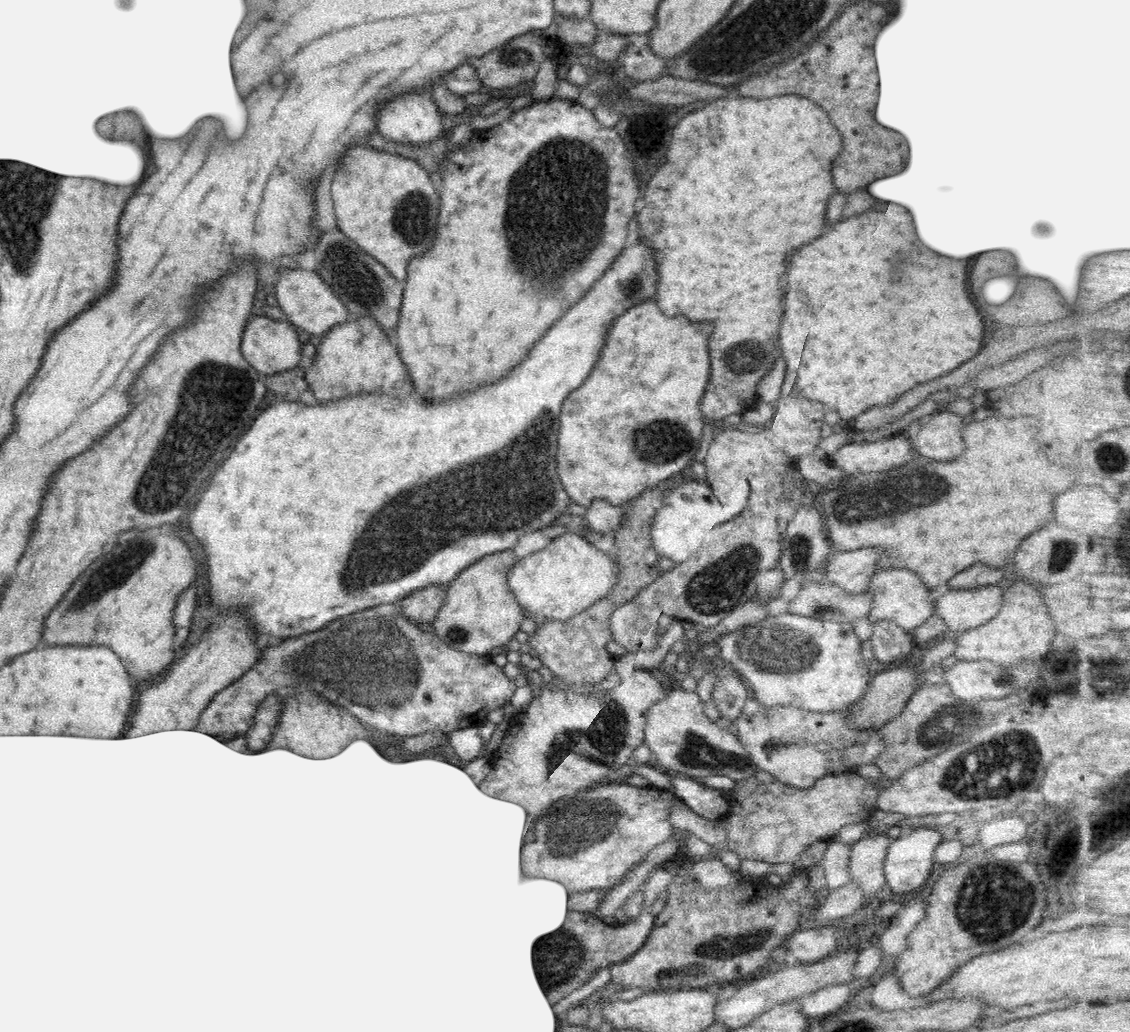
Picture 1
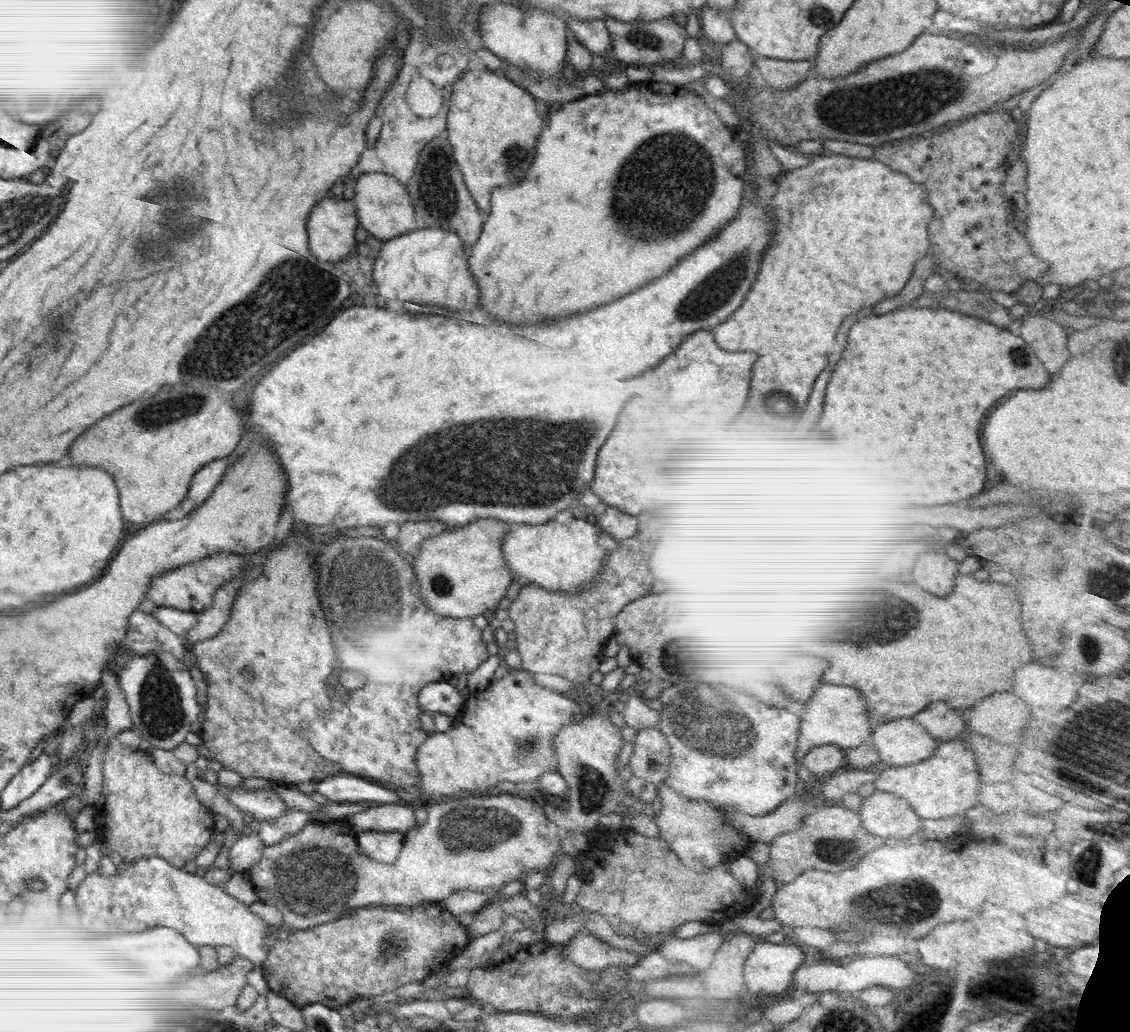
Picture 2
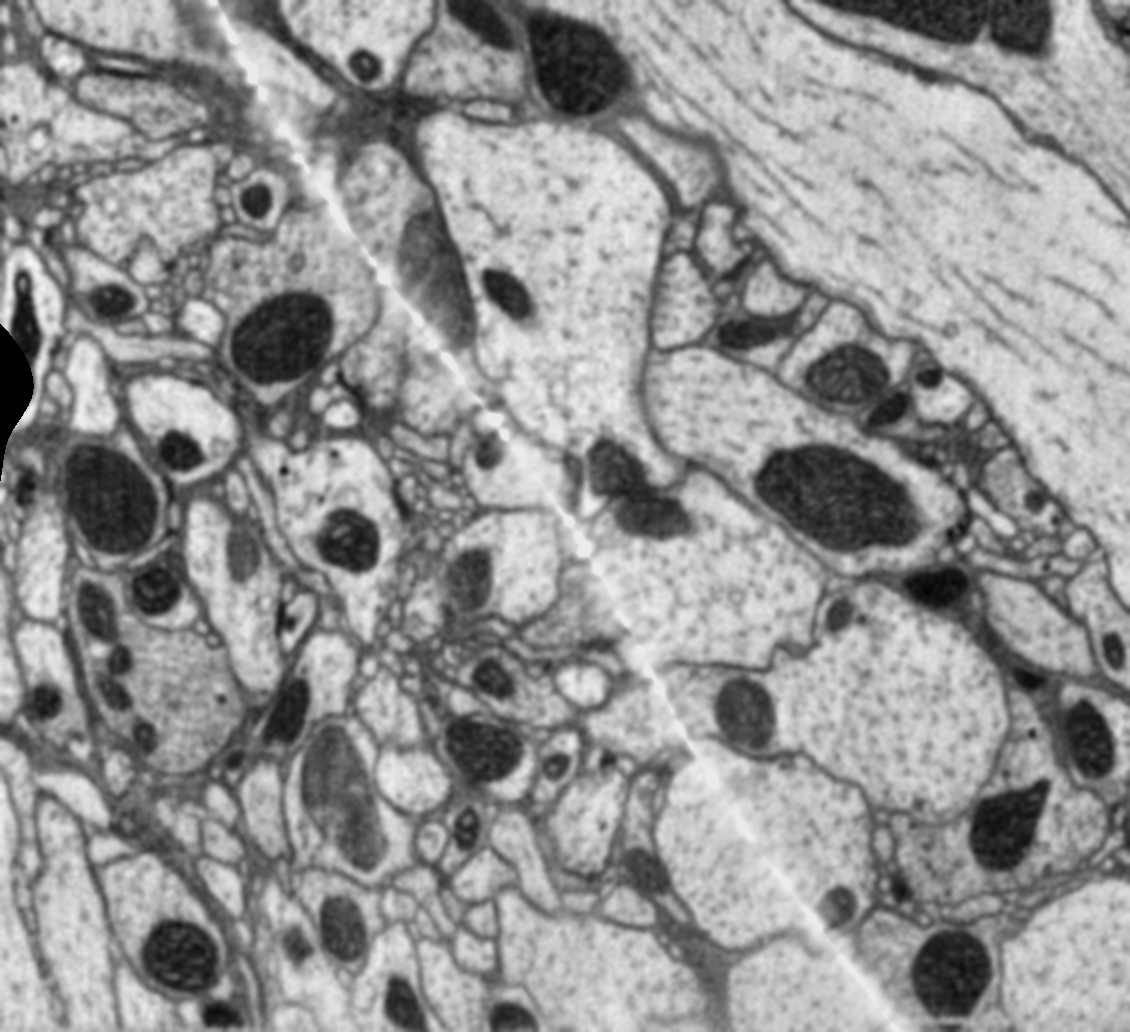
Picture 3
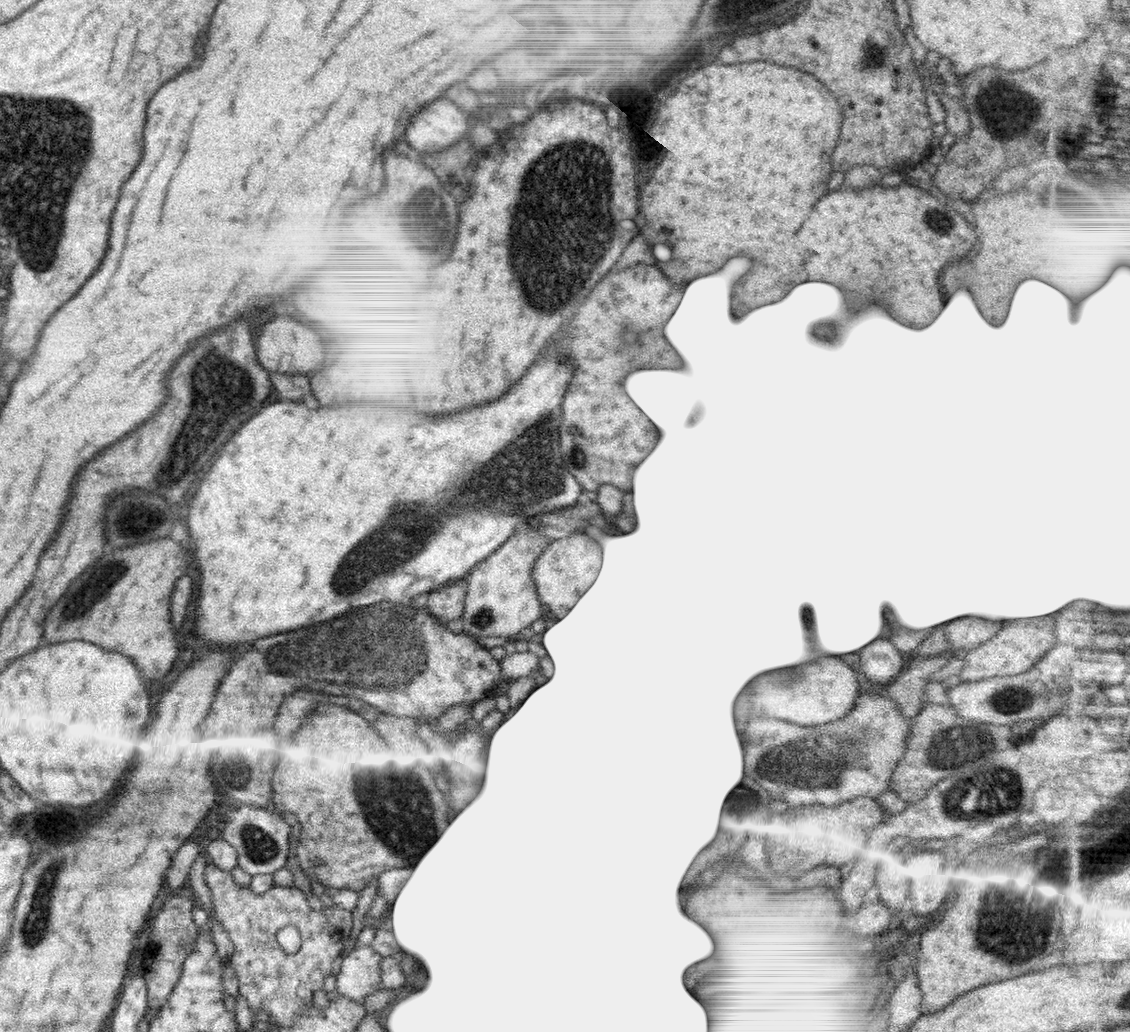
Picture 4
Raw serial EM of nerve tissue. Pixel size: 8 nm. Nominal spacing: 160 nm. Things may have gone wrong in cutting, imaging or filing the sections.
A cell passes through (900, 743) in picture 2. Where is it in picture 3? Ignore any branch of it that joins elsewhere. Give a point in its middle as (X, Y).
(477, 956)

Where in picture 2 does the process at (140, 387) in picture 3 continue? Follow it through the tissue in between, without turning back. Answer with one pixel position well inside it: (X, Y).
(379, 847)

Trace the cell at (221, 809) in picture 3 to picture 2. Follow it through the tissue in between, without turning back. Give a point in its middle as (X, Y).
(699, 953)

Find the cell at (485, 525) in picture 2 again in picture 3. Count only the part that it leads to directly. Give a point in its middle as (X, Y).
(508, 470)

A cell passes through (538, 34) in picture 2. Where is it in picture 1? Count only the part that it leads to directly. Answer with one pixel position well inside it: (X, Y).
(412, 118)

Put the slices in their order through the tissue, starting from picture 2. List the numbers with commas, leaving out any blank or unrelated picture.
2, 1, 4, 3

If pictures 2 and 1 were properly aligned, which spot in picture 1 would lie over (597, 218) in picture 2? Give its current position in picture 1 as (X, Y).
(506, 241)

